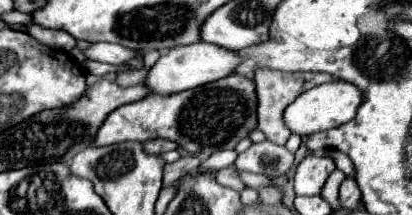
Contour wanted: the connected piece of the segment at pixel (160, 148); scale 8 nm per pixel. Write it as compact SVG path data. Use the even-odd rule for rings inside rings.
M155 138L155 140L143 142L143 148L145 148L145 152L151 152L151 154L163 154L163 152L167 152L167 150L177 150L177 144L171 142L171 140Z

